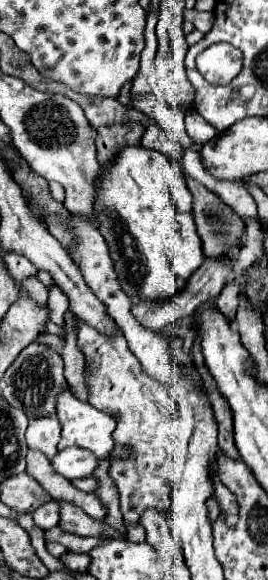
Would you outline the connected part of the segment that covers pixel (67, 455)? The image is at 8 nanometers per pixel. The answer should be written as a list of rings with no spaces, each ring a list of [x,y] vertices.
[[[70,447],[60,451],[54,459],[52,459],[52,467],[58,475],[66,477],[66,479],[80,479],[80,477],[90,477],[96,467],[98,467],[98,459],[96,455],[92,455],[92,451],[88,449],[80,449],[80,447]]]

